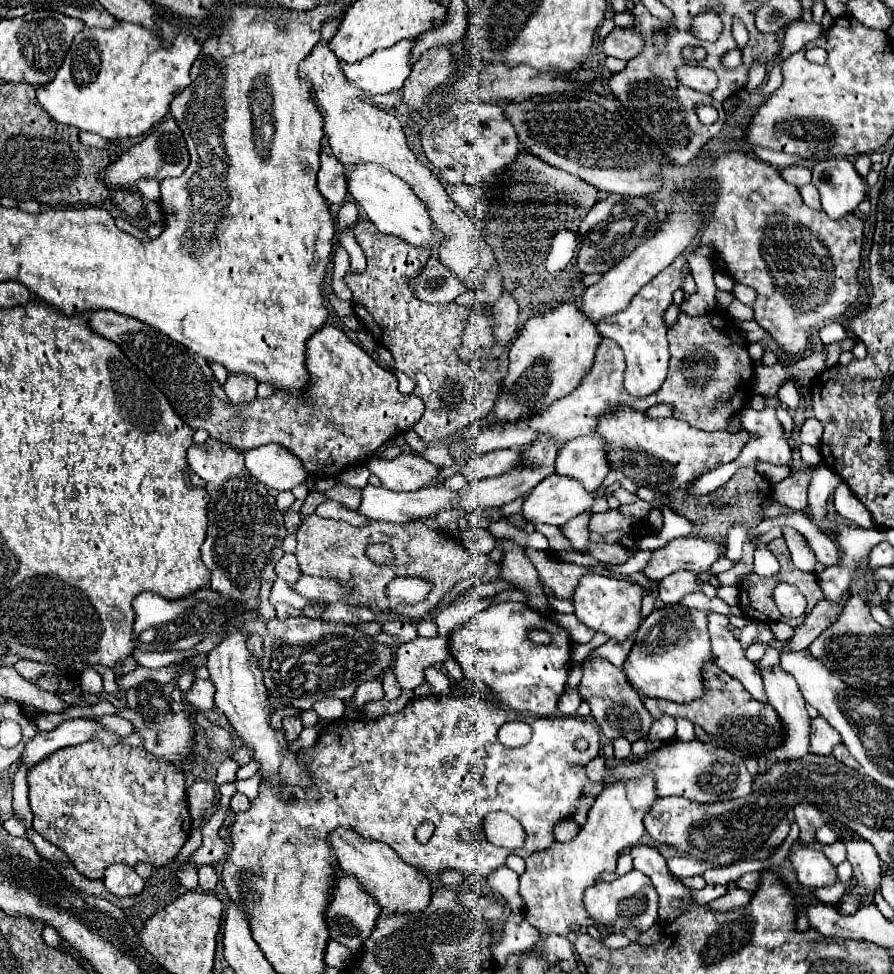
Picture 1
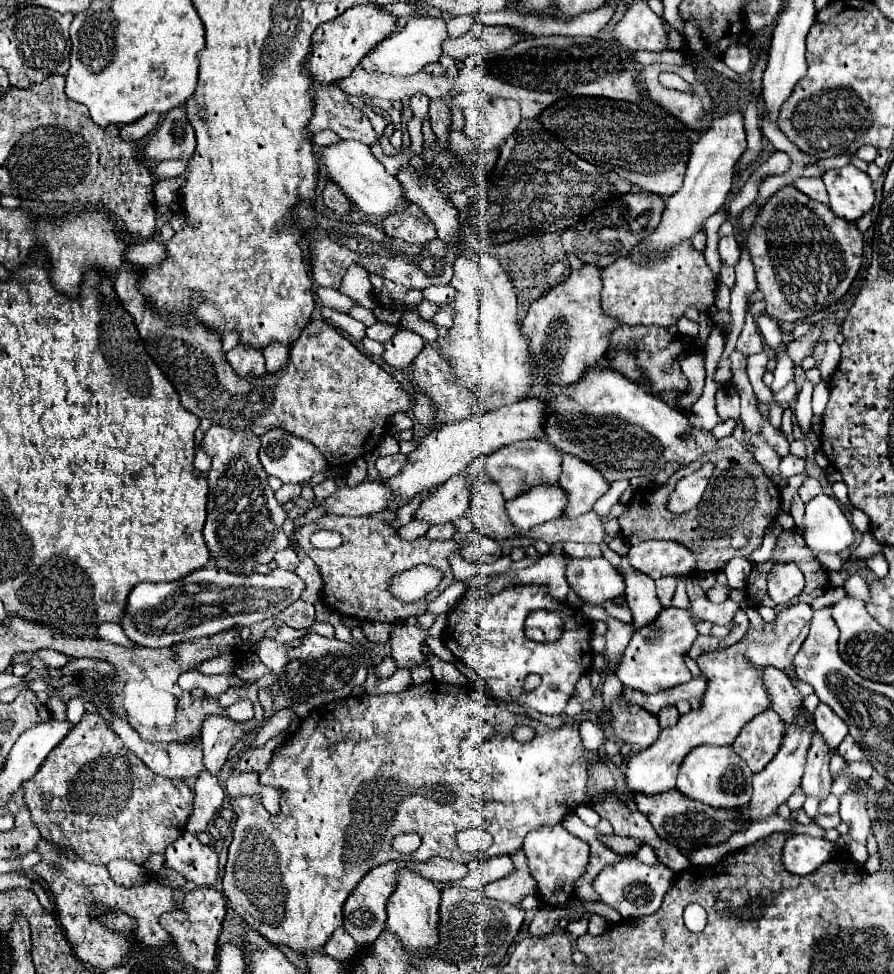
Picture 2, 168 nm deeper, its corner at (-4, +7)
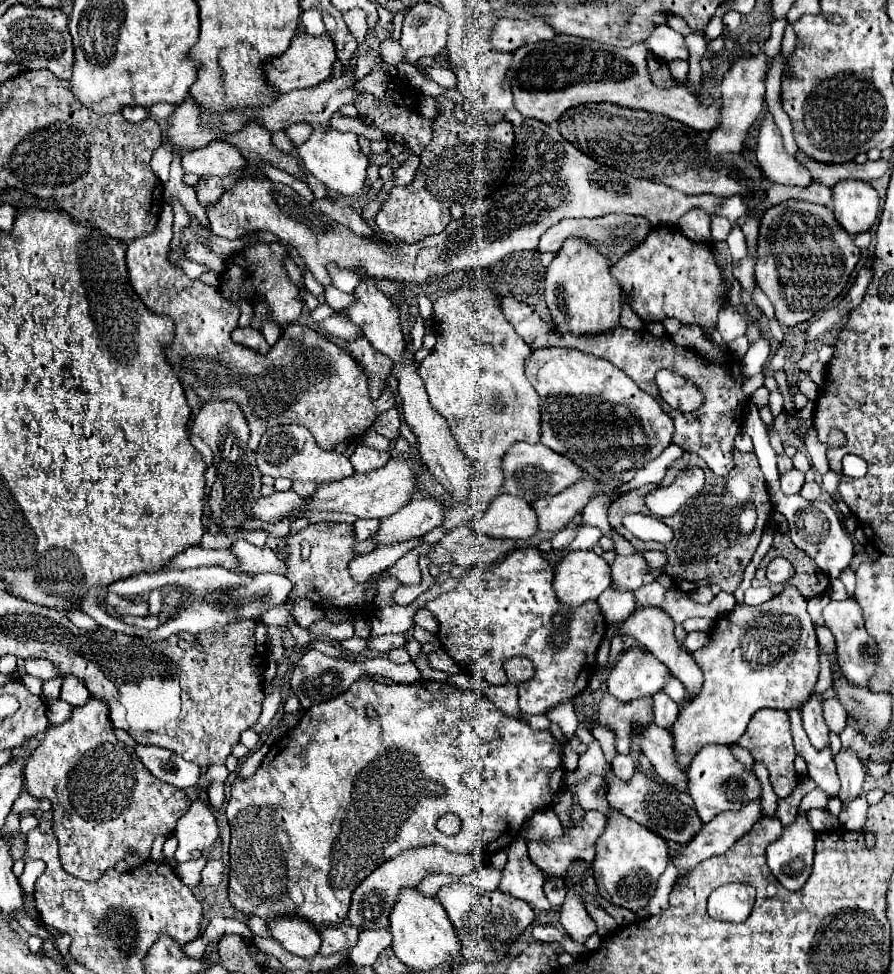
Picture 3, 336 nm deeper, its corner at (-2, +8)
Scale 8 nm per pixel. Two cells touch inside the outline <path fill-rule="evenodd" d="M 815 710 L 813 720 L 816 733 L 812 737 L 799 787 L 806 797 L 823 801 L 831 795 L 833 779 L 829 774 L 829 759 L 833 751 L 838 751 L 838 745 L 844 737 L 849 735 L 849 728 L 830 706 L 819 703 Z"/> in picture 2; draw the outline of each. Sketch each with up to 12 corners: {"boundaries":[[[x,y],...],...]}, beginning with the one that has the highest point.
{"boundaries":[[[819,703],[813,720],[830,749],[846,735],[848,726],[826,704]],[[816,731],[800,788],[823,801],[830,794],[833,750]]]}

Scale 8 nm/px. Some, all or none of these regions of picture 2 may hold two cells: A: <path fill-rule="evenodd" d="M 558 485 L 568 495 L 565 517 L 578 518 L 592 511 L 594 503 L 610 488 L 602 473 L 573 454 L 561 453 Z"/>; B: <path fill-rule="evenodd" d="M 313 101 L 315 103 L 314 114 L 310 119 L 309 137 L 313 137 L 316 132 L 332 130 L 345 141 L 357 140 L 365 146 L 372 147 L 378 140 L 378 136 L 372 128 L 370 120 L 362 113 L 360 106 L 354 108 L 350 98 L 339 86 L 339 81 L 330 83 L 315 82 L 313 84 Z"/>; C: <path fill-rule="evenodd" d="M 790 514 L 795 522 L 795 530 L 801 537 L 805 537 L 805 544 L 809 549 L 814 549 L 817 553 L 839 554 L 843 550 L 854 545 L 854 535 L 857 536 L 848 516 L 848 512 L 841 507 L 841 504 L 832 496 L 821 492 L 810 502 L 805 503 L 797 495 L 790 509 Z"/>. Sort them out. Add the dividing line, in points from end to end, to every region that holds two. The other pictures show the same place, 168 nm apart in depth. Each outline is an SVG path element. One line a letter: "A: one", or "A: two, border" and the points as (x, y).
A: one
B: one
C: two, border (805, 503), (802, 521), (805, 536)

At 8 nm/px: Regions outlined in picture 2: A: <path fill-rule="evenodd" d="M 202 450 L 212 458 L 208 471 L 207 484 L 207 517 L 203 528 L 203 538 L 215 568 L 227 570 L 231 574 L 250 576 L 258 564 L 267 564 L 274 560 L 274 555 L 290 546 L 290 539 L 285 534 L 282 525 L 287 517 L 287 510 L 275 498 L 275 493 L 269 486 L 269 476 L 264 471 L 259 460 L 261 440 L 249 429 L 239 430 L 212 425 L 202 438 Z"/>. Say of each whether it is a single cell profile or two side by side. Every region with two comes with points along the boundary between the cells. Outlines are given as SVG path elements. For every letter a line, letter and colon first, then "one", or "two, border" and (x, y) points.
A: one

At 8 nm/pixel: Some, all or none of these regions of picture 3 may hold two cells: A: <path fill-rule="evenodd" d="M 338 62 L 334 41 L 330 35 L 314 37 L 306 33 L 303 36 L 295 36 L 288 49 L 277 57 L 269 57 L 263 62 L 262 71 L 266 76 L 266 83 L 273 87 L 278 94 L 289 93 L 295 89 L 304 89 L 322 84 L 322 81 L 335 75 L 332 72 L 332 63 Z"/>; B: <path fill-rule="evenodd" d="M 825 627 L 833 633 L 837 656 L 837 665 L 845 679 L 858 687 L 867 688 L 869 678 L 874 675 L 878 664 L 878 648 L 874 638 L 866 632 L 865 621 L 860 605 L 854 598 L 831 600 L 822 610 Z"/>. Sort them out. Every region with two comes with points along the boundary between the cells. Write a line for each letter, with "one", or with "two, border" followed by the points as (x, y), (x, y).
A: one
B: one

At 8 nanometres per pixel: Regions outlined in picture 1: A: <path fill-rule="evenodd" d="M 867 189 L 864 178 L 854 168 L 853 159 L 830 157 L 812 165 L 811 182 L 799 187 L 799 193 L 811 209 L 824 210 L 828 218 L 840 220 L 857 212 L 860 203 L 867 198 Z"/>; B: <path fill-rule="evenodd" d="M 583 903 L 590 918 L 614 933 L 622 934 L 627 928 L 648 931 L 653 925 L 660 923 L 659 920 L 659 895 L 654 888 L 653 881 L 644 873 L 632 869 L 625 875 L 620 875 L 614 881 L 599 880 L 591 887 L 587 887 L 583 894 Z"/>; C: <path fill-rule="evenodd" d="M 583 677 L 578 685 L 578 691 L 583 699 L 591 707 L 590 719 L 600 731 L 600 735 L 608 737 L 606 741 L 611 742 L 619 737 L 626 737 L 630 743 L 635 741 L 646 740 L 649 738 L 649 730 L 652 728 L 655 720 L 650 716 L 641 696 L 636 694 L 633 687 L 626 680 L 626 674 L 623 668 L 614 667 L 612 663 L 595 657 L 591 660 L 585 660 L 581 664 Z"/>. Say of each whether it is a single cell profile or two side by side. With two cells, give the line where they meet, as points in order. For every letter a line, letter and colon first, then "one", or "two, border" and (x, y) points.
A: two, border (811, 182), (818, 193), (821, 209)
B: one
C: one

